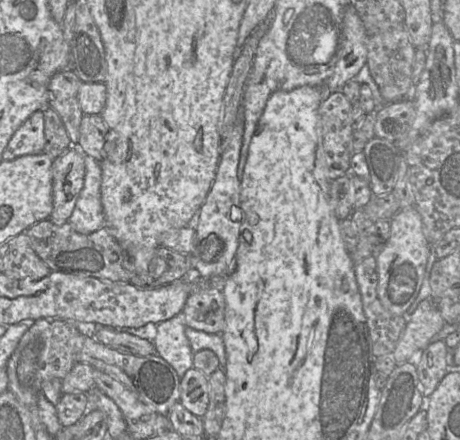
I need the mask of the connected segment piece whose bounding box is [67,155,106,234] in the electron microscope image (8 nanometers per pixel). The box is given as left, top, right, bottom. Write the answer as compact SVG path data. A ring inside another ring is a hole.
M84 155L84 163L84 185L67 222L76 232L90 234L106 227L106 218L101 202L100 165L89 155Z

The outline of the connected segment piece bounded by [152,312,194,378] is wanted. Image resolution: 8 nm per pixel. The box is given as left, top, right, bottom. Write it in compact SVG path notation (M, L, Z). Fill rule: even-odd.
M182 312L160 322L153 344L156 354L166 360L182 378L193 367L193 351L185 335L187 325Z

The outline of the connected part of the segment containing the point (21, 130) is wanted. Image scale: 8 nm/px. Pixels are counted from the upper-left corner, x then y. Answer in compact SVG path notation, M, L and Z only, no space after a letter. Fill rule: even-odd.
M33 112L16 130L2 153L4 161L12 161L24 155L44 152L44 113Z

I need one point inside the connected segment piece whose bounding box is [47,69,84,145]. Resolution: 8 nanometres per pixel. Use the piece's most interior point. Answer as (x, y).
(63, 87)

